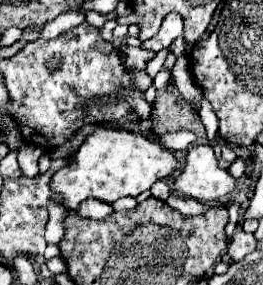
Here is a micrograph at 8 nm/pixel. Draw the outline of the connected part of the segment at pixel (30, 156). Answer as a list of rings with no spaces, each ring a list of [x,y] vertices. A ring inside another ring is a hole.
[[[24,145],[22,151],[20,151],[20,169],[22,169],[22,175],[28,175],[28,177],[36,177],[38,175],[38,159],[40,155],[44,155],[44,149],[42,147],[34,147],[34,145]]]

